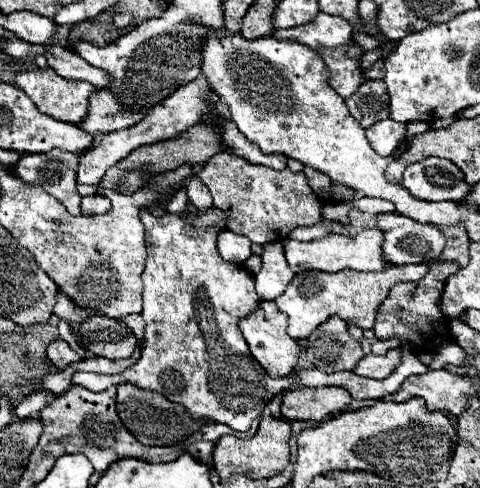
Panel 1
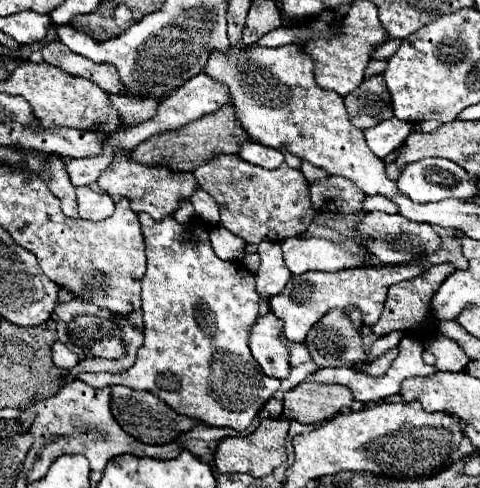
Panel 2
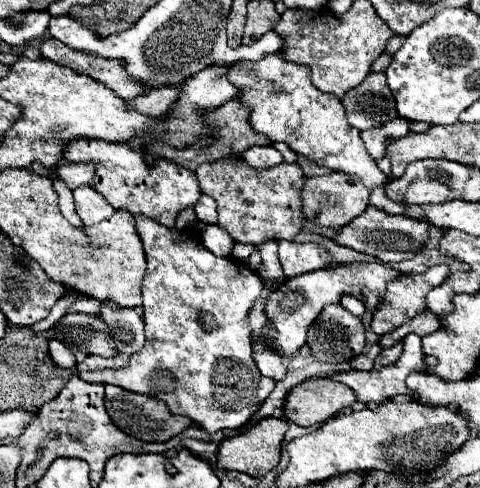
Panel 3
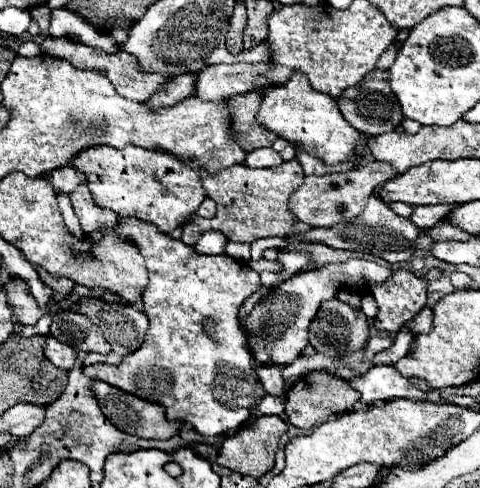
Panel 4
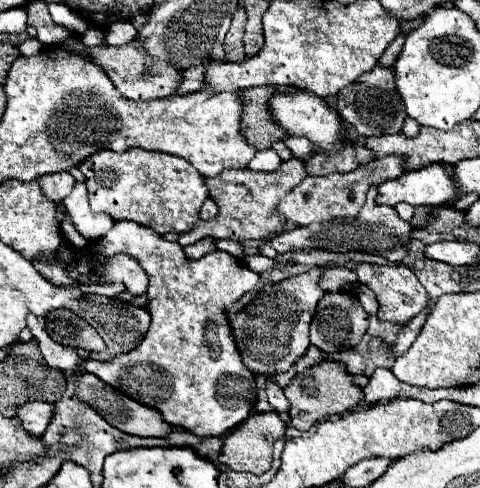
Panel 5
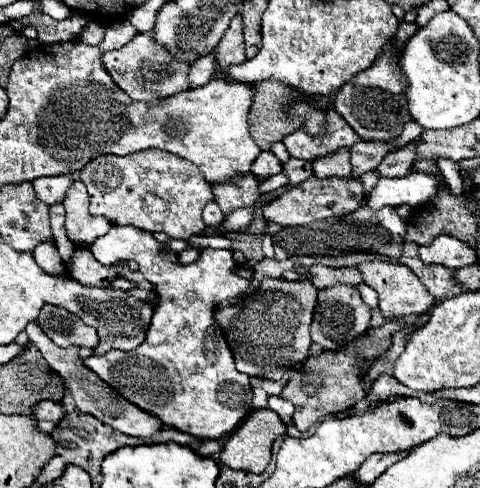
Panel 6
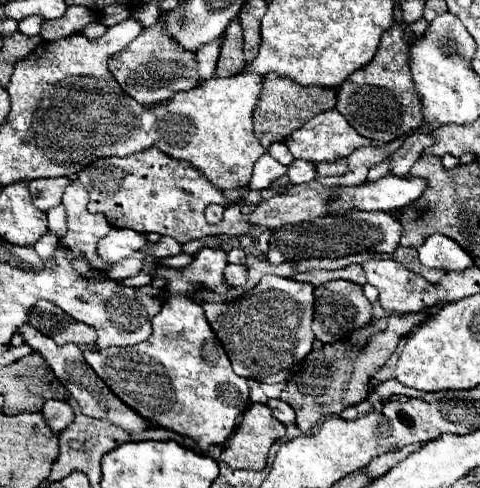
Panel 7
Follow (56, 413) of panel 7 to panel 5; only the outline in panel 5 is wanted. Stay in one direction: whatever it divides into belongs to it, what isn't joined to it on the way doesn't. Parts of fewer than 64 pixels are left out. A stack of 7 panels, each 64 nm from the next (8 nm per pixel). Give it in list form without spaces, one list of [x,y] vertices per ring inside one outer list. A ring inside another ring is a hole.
[[[28,402],[22,408],[18,408],[16,414],[22,420],[22,426],[26,432],[32,432],[36,436],[42,436],[54,416],[54,404],[48,402]]]

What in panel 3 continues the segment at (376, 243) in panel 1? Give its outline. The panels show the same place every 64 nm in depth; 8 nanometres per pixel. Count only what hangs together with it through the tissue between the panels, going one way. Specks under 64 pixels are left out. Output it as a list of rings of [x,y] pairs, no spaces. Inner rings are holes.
[[[288,240],[278,242],[278,258],[282,264],[282,272],[286,278],[294,278],[304,272],[320,270],[324,266],[332,266],[330,254],[322,250],[318,244],[294,244]]]

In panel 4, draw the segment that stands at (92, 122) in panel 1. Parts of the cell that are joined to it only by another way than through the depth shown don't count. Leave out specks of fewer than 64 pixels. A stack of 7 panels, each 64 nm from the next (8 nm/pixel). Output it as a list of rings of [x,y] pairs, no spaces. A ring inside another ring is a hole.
[[[182,74],[182,76],[176,76],[172,78],[164,90],[156,92],[146,104],[150,108],[160,108],[160,106],[172,106],[188,96],[192,96],[196,90],[196,74]]]

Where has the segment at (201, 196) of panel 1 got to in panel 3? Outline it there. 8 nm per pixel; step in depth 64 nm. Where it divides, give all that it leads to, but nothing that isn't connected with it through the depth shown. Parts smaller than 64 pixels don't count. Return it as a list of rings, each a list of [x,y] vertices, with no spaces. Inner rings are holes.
[[[206,194],[200,196],[194,212],[196,212],[196,216],[198,216],[202,222],[206,222],[206,224],[214,224],[214,222],[216,222],[216,216],[218,216],[218,214],[216,214],[216,202],[214,202],[210,196],[206,196]]]

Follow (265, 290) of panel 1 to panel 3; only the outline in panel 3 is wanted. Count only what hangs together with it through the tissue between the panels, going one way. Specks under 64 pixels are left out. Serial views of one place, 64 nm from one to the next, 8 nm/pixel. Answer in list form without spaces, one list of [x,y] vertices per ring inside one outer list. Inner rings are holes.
[[[264,242],[262,244],[262,250],[260,250],[262,252],[262,270],[258,270],[258,274],[262,276],[262,280],[284,282],[276,248],[278,248],[276,242]]]

